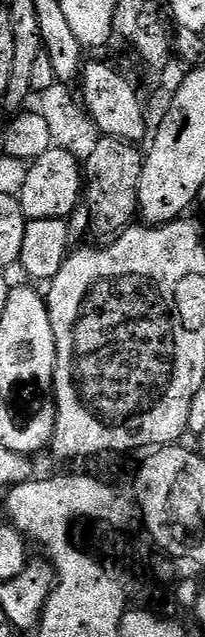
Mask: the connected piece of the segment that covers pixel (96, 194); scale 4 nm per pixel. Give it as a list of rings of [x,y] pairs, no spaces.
[[[101,136],[98,147],[95,148],[94,155],[91,155],[91,157],[86,160],[86,201],[88,199],[89,203],[92,204],[92,210],[88,213],[88,221],[92,224],[92,233],[96,237],[108,237],[104,239],[115,239],[119,237],[120,234],[125,233],[133,222],[137,220],[138,210],[140,208],[140,180],[142,179],[142,171],[144,170],[144,162],[146,160],[145,154],[140,154],[138,150],[140,149],[137,148],[135,144],[129,144],[126,141],[117,140],[114,137]]]

